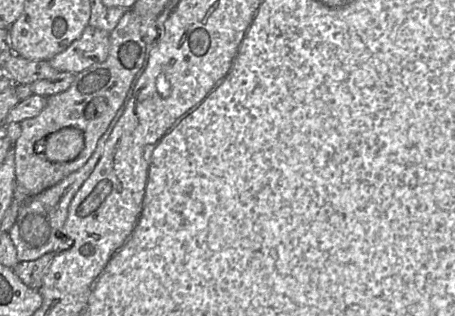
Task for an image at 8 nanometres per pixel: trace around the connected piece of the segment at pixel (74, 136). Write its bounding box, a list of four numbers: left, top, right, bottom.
[44,127,84,162]

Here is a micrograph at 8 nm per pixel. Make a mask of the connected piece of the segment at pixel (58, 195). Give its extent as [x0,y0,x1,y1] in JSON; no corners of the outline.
[9,125,115,262]

